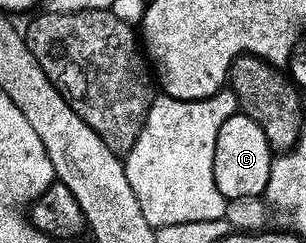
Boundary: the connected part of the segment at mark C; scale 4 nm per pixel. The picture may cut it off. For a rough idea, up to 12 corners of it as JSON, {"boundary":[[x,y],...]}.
{"boundary":[[249,115],[221,124],[213,180],[228,200],[258,198],[273,151]]}

